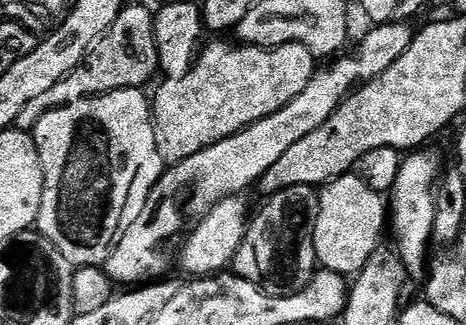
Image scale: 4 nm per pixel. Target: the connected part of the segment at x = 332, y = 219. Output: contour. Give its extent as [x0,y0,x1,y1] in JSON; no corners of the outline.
[315,174,389,277]

